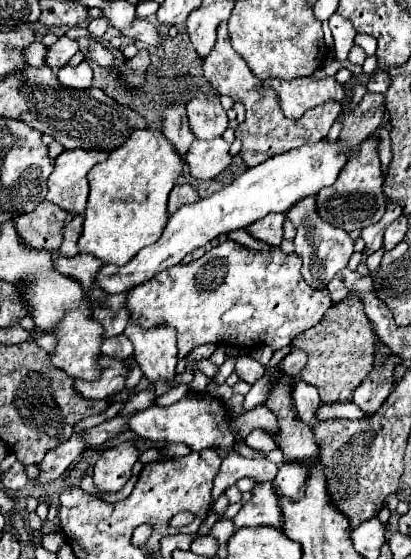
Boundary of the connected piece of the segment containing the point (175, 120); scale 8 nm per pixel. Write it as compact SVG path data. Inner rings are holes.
M175 105L163 111L163 135L175 145L181 157L187 153L189 145L195 141L195 135L191 135L185 105Z

